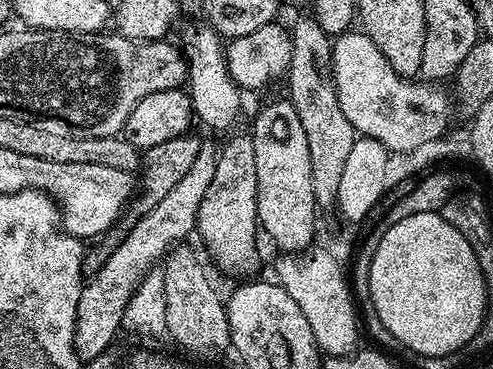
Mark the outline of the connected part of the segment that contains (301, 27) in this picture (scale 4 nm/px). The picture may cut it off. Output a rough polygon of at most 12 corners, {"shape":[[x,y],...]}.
{"shape":[[291,26],[287,101],[311,151],[318,207],[337,205],[359,135],[339,108],[334,39]]}

